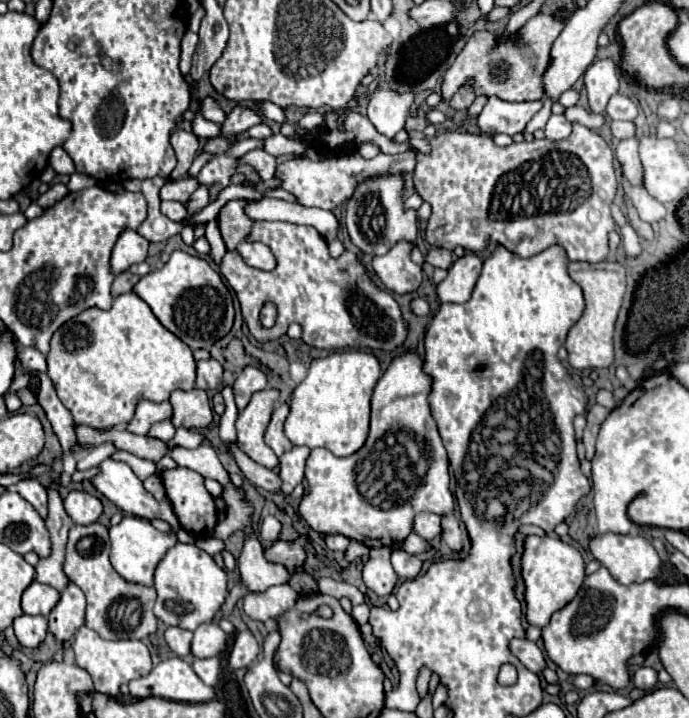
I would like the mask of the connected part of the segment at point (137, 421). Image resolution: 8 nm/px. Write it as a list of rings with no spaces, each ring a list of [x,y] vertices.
[[[141,400],[137,404],[135,416],[129,422],[127,430],[133,434],[147,434],[149,428],[159,422],[159,420],[167,420],[171,418],[171,404],[169,402],[161,402],[161,404],[153,404],[149,400]]]

